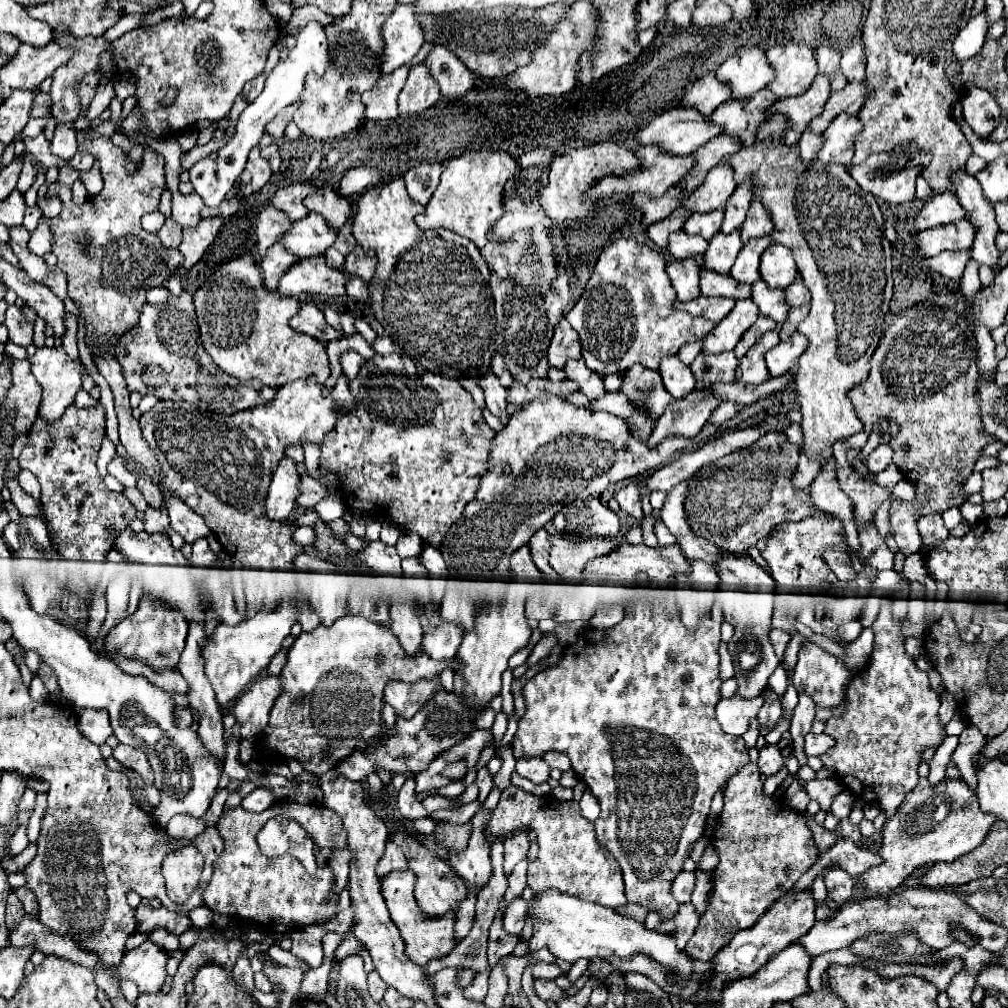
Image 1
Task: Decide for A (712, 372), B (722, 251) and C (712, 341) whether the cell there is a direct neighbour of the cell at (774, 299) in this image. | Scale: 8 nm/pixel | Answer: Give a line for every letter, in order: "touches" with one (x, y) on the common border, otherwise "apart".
A: apart
B: apart
C: touches (756, 305)

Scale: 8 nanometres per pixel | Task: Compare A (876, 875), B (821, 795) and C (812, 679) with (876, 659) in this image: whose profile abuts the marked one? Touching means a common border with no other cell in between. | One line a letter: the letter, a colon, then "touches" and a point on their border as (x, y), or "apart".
A: touches (903, 799)
B: touches (839, 781)
C: touches (846, 688)

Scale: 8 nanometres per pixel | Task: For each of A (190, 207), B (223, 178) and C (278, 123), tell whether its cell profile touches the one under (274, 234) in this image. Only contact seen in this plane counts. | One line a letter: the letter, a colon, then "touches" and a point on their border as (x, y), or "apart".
A: apart
B: apart
C: apart

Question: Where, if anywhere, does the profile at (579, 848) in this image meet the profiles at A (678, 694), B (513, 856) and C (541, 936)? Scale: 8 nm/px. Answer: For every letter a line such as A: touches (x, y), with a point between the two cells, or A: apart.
A: touches (613, 858)
B: touches (515, 830)
C: touches (575, 896)

